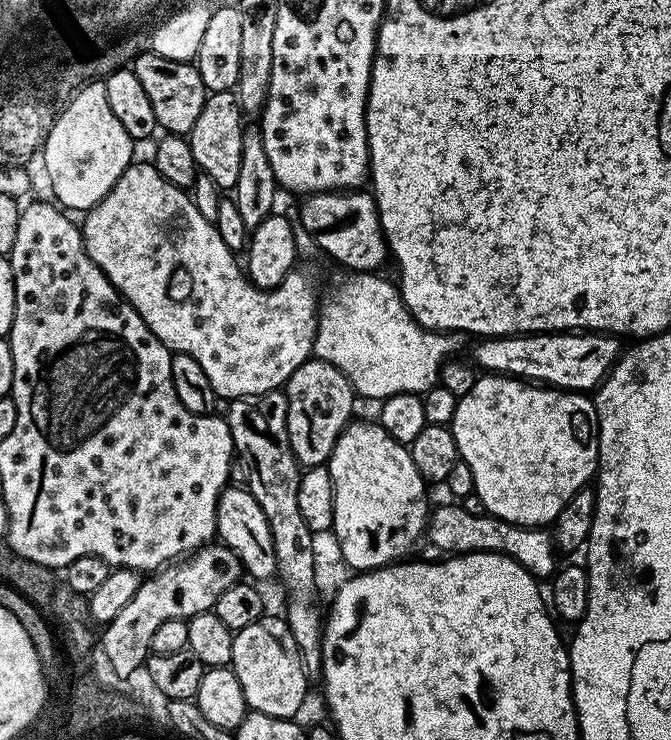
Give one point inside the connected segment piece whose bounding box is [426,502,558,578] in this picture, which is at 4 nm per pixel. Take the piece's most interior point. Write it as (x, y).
(451, 529)

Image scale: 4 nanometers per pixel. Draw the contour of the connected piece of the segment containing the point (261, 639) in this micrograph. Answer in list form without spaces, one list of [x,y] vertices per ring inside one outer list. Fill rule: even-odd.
[[[266,614],[258,622],[232,637],[232,672],[246,694],[246,702],[253,712],[270,714],[274,718],[291,720],[308,696],[310,683],[304,672],[302,658],[294,635],[284,618]]]

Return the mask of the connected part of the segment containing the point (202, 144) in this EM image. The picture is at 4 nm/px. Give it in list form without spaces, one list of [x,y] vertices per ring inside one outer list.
[[[235,91],[213,92],[205,99],[202,114],[198,114],[198,122],[194,122],[192,131],[187,137],[197,169],[205,172],[220,190],[225,188],[232,190],[238,182],[238,170],[242,165],[245,125]]]

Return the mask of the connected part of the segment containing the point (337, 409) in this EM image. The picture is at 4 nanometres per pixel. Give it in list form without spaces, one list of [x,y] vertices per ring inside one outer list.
[[[310,358],[290,374],[282,391],[288,398],[289,442],[301,469],[327,465],[338,438],[353,419],[352,407],[358,403],[352,383],[330,362]]]

